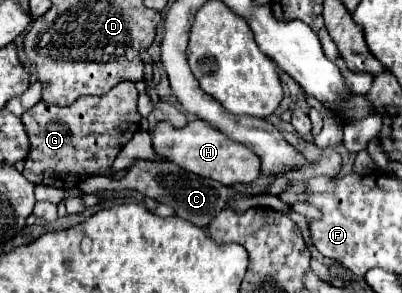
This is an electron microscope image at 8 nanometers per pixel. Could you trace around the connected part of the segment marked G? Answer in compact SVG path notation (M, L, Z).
M120 82L104 96L84 96L64 108L40 100L22 114L22 124L30 138L30 152L22 174L32 184L62 190L76 188L88 176L112 176L114 158L140 128L142 116L136 104L138 90L134 82Z

